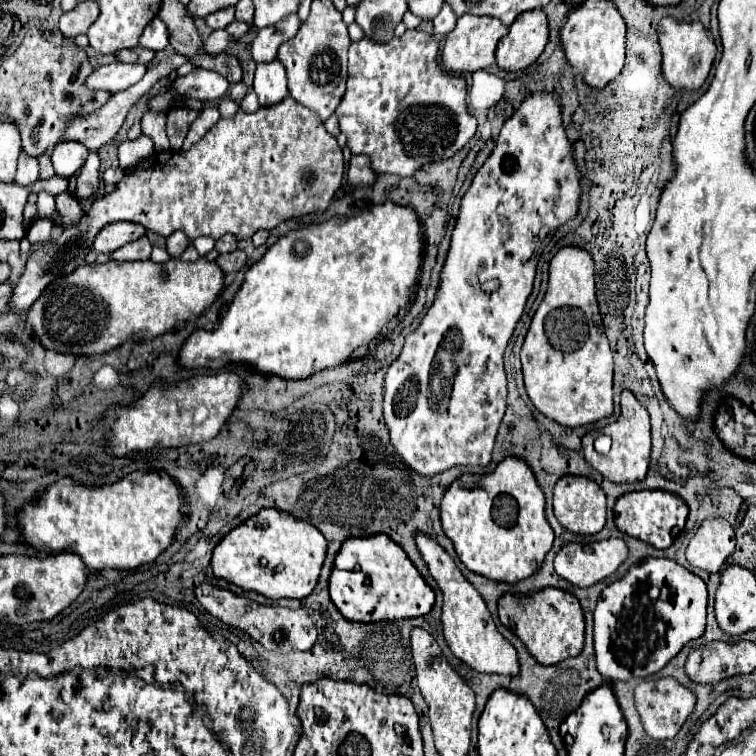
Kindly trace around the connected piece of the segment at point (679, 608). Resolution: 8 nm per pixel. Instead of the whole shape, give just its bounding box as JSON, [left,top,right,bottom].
[594,558,708,680]

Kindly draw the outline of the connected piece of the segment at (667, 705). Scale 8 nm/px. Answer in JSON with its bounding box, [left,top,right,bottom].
[634,678,696,740]

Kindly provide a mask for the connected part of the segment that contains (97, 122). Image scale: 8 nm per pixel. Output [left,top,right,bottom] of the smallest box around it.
[64,54,186,150]

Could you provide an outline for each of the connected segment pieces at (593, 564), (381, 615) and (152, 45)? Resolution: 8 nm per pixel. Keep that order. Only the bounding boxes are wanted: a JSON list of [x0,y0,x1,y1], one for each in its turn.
[[554,538,628,588],[330,534,434,622],[140,18,168,52]]

